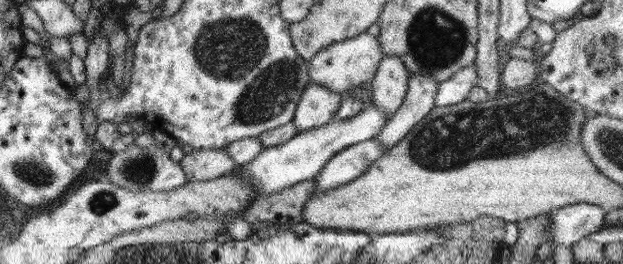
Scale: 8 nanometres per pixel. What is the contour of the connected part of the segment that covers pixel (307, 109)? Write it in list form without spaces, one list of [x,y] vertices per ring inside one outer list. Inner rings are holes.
[[[310,81],[303,89],[293,117],[292,123],[296,125],[298,133],[330,123],[335,119],[342,98],[339,93]]]

